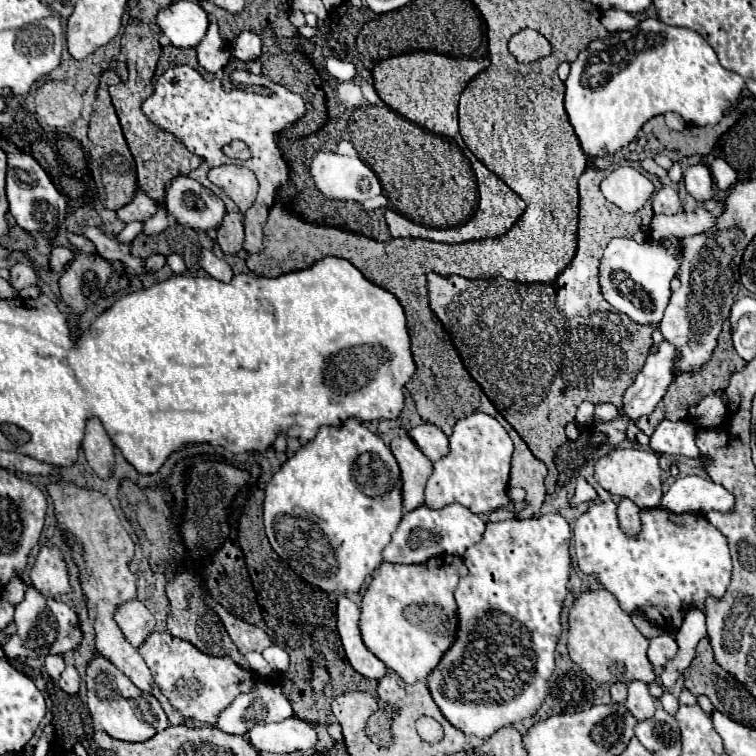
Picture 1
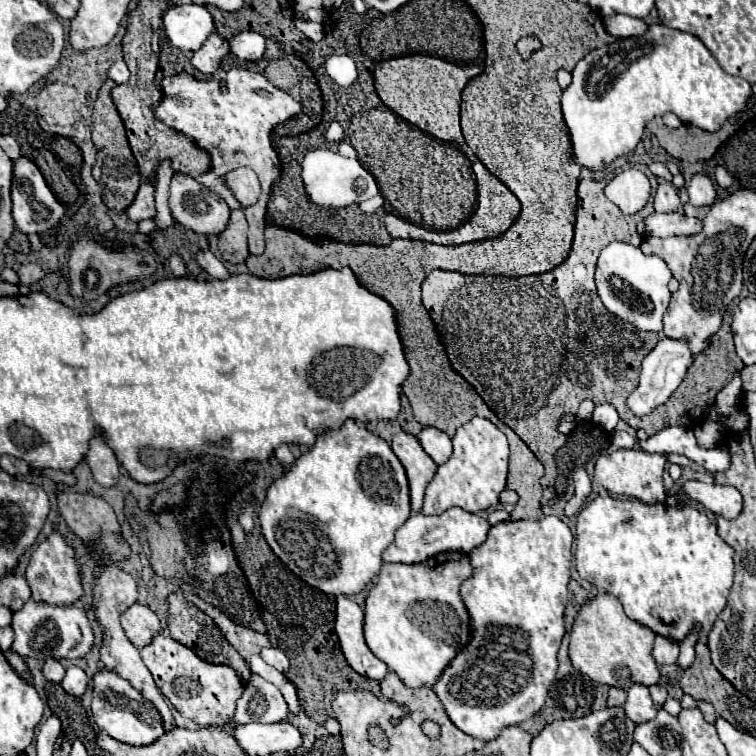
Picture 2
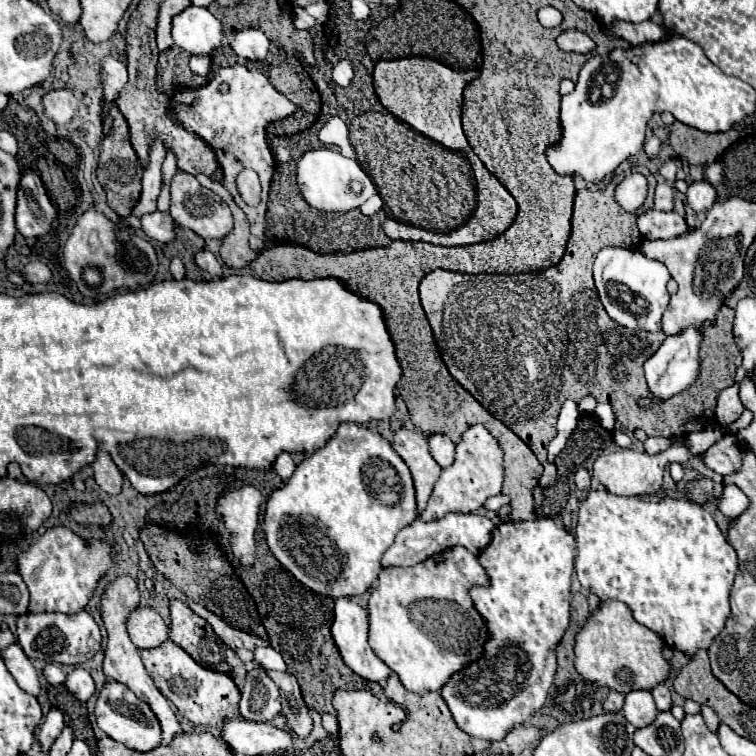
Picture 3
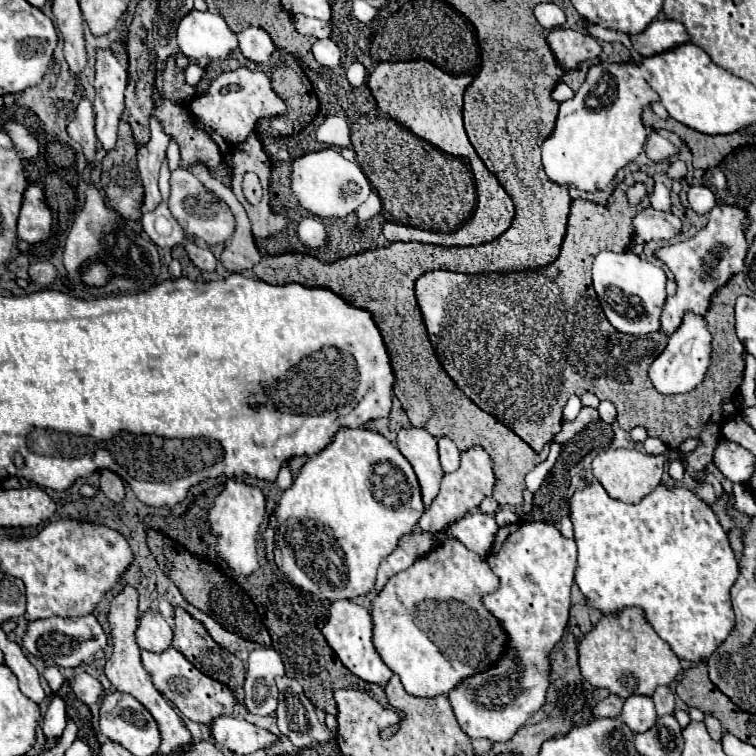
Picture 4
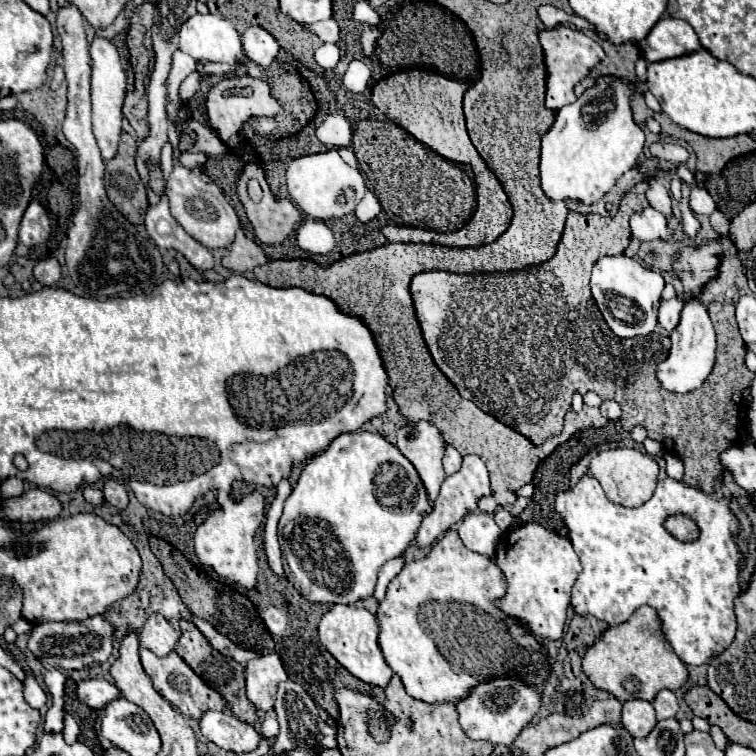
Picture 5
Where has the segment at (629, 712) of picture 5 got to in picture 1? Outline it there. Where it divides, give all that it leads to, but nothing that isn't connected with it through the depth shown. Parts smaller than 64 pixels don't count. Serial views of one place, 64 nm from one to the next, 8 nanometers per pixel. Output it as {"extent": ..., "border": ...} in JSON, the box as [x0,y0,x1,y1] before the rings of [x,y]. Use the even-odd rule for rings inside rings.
{"extent":[626,680,656,720],"border":[[[632,680],[628,684],[628,700],[626,700],[626,708],[638,718],[638,720],[646,720],[650,716],[654,716],[656,710],[656,702],[648,692],[648,684],[640,682],[640,680]]]}

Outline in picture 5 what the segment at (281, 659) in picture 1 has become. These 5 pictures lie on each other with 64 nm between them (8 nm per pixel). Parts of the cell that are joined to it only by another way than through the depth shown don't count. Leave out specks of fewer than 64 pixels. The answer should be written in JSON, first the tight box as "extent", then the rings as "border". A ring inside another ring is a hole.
{"extent":[246,652,286,712],"border":[[[270,652],[268,656],[260,656],[260,658],[252,658],[246,666],[246,696],[248,700],[258,708],[258,712],[268,712],[274,706],[274,698],[276,698],[276,686],[280,680],[286,680],[286,672],[284,666],[280,662],[280,656],[276,652]]]}

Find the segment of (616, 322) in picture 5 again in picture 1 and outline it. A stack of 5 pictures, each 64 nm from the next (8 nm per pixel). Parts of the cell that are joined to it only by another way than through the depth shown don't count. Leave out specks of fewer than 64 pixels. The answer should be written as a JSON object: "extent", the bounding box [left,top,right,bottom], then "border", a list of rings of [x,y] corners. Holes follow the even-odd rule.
{"extent":[600,238,682,352],"border":[[[614,238],[602,256],[600,262],[600,288],[604,298],[618,310],[628,314],[638,324],[654,322],[654,344],[650,346],[650,352],[658,348],[658,344],[664,340],[658,326],[662,320],[662,314],[670,300],[670,280],[678,274],[678,268],[682,264],[680,260],[682,244],[662,244],[658,240],[644,240],[636,242],[634,238]]]}

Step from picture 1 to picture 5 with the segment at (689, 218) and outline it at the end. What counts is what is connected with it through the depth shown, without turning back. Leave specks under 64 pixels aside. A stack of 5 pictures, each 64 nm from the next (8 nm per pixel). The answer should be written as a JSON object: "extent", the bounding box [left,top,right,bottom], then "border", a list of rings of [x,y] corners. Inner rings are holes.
{"extent":[630,206,674,242],"border":[[[650,206],[630,218],[630,230],[632,230],[632,236],[640,238],[642,242],[652,242],[660,238],[664,240],[674,234],[666,216],[662,216],[660,212],[656,212]]]}

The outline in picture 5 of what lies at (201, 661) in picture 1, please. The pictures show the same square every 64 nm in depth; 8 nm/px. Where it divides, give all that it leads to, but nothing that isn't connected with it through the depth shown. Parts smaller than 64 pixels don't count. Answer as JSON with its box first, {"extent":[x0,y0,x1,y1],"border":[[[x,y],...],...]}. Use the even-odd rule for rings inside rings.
{"extent":[140,650,230,720],"border":[[[140,650],[140,658],[142,658],[142,666],[146,670],[146,674],[150,676],[152,684],[154,684],[154,690],[158,694],[162,694],[168,702],[172,702],[184,716],[188,718],[194,718],[194,720],[200,720],[202,718],[202,712],[208,712],[208,710],[220,710],[220,712],[230,712],[224,696],[210,688],[176,652],[172,652],[170,656],[156,656],[152,654],[150,650]]]}

